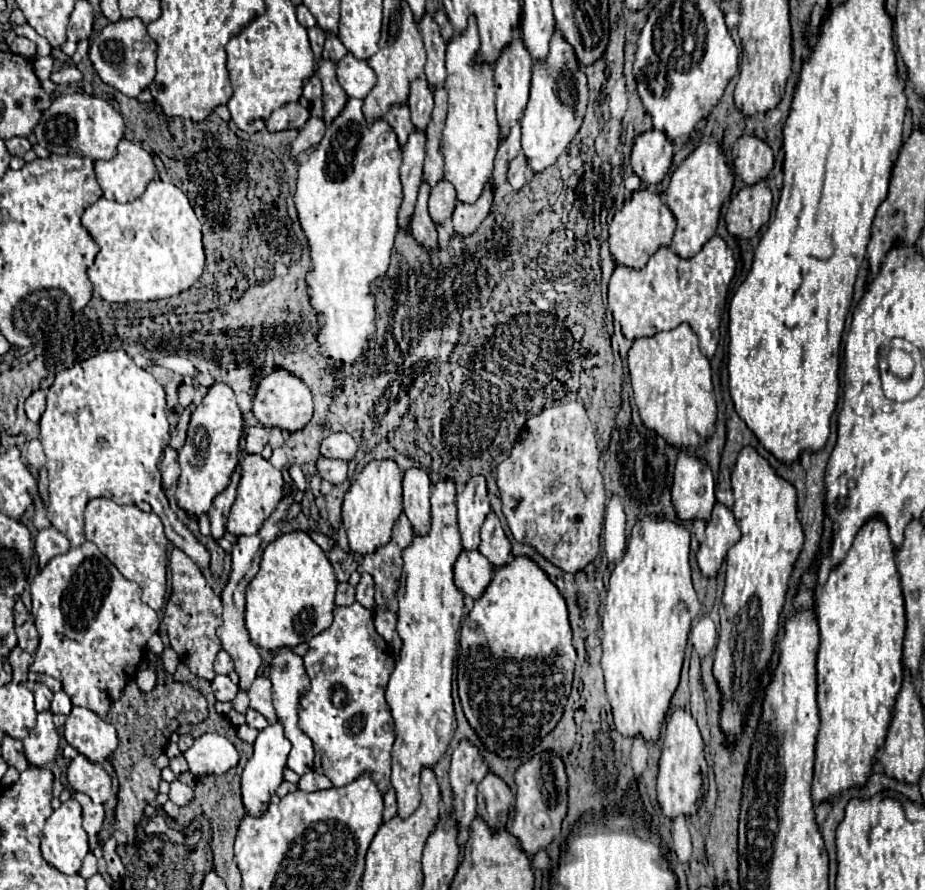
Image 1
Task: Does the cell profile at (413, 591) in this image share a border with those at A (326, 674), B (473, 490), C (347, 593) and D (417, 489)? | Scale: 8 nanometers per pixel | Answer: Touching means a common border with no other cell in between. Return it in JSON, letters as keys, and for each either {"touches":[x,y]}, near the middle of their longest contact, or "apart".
{"A":{"touches":[393,720]},"B":{"touches":[456,520]},"C":"apart","D":{"touches":[430,512]}}

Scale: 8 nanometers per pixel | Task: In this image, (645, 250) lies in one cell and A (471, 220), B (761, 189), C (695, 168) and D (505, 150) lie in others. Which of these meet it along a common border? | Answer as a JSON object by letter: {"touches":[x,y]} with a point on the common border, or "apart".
{"A":"apart","B":"apart","C":{"touches":[673,216]},"D":"apart"}

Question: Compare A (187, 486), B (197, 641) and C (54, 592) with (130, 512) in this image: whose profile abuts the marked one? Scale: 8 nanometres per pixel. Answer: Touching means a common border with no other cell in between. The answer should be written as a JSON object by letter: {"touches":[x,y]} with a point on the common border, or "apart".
{"A":"apart","B":{"touches":[168,577]},"C":{"touches":[123,575]}}

